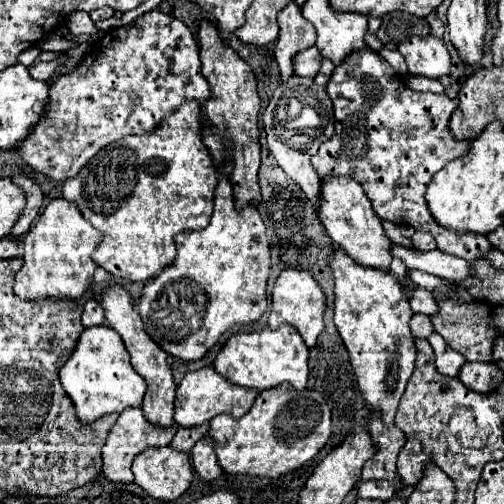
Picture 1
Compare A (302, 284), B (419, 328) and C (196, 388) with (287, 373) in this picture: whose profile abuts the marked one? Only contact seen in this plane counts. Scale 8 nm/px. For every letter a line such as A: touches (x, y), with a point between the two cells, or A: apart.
A: touches (295, 329)
B: apart
C: touches (232, 383)

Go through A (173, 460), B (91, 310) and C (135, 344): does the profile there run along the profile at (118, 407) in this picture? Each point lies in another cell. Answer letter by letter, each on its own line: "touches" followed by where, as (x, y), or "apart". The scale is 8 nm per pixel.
A: apart
B: touches (94, 326)
C: touches (130, 361)

